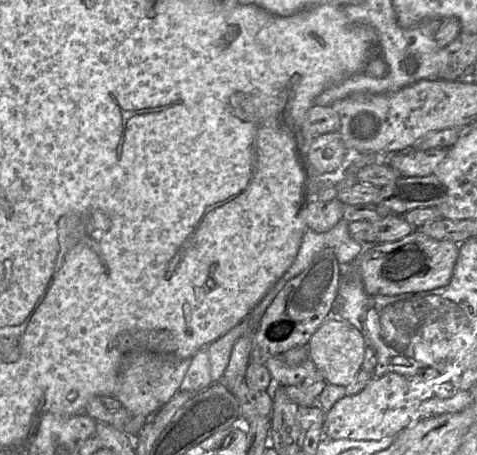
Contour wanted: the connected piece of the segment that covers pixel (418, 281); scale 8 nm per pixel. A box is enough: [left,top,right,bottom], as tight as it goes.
[355,230,460,296]

